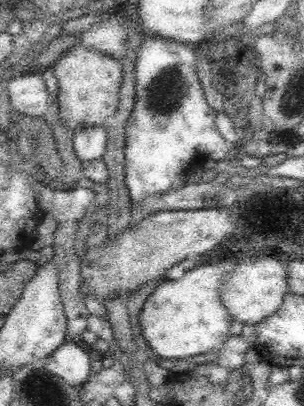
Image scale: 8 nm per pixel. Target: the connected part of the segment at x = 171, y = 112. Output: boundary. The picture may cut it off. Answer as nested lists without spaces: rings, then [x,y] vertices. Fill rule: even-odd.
[[[145,38],[140,52],[137,53],[135,64],[136,101],[126,124],[124,146],[125,182],[129,196],[133,203],[137,203],[136,217],[147,214],[142,208],[142,200],[148,196],[179,188],[189,182],[195,170],[201,168],[202,163],[210,160],[217,162],[233,150],[233,143],[223,138],[215,126],[218,114],[203,95],[199,85],[197,67],[195,65],[195,47],[177,40],[165,38]]]

